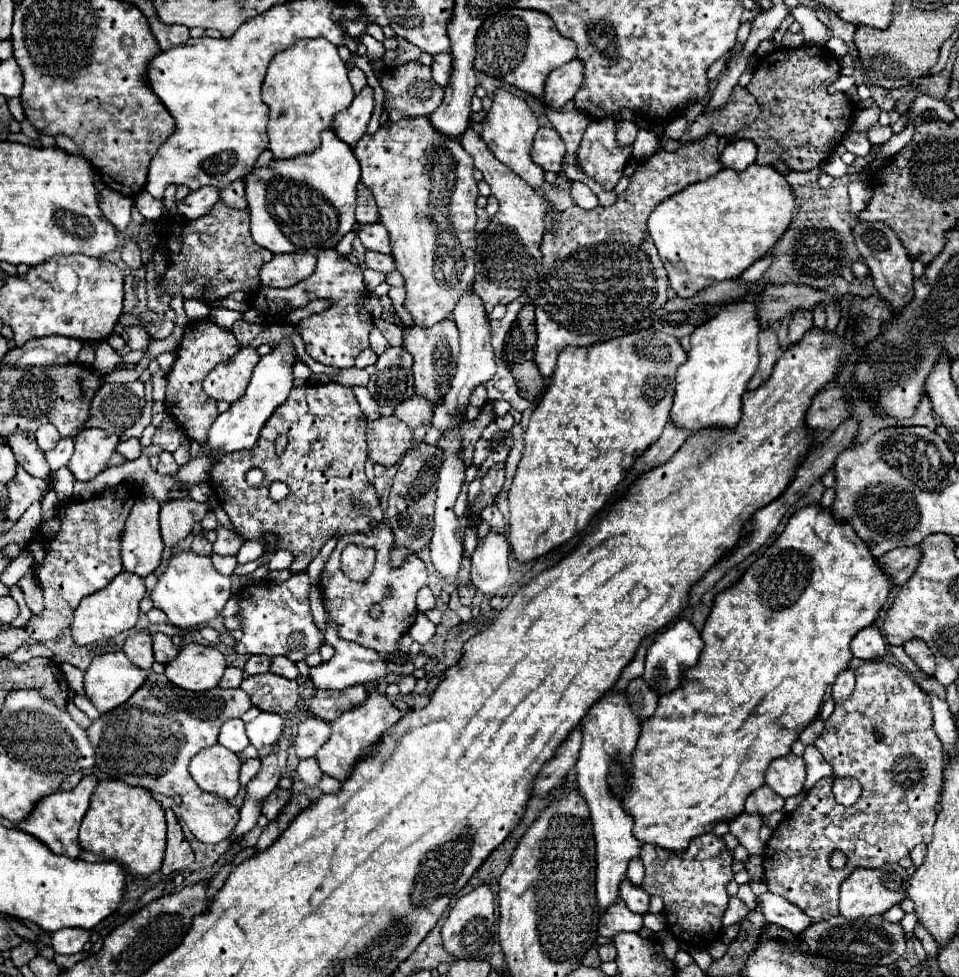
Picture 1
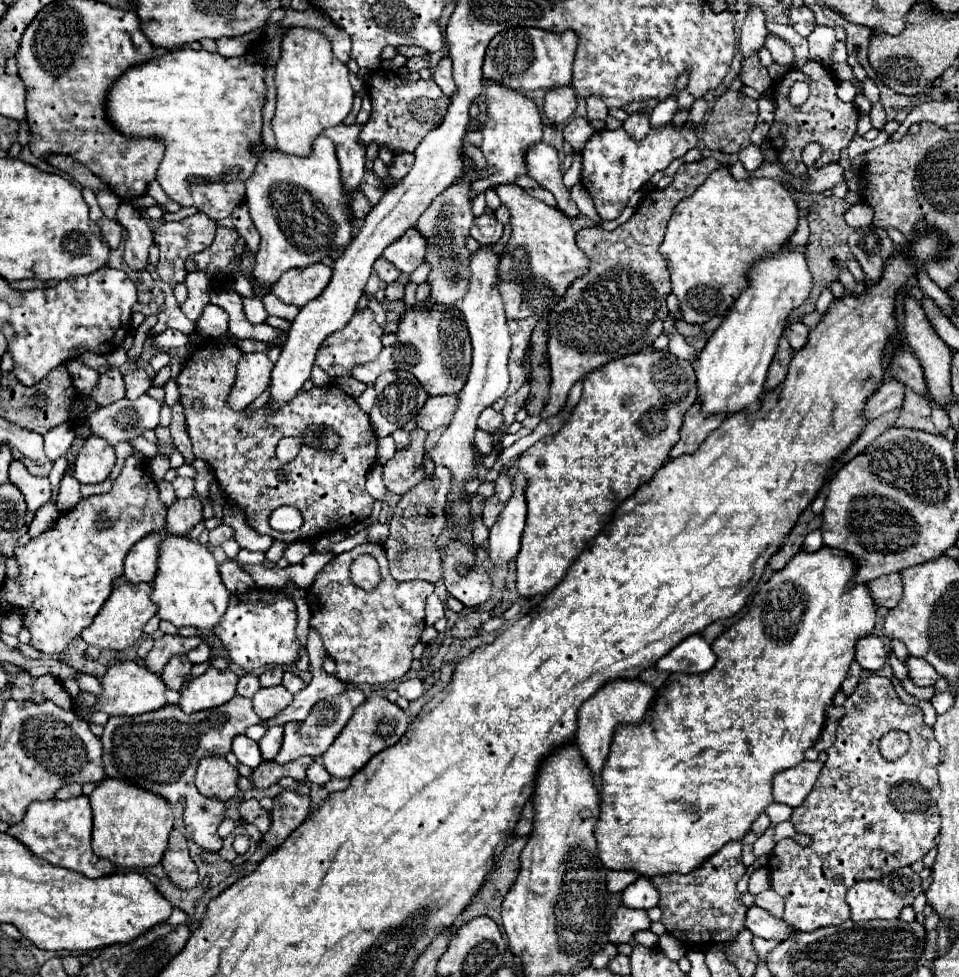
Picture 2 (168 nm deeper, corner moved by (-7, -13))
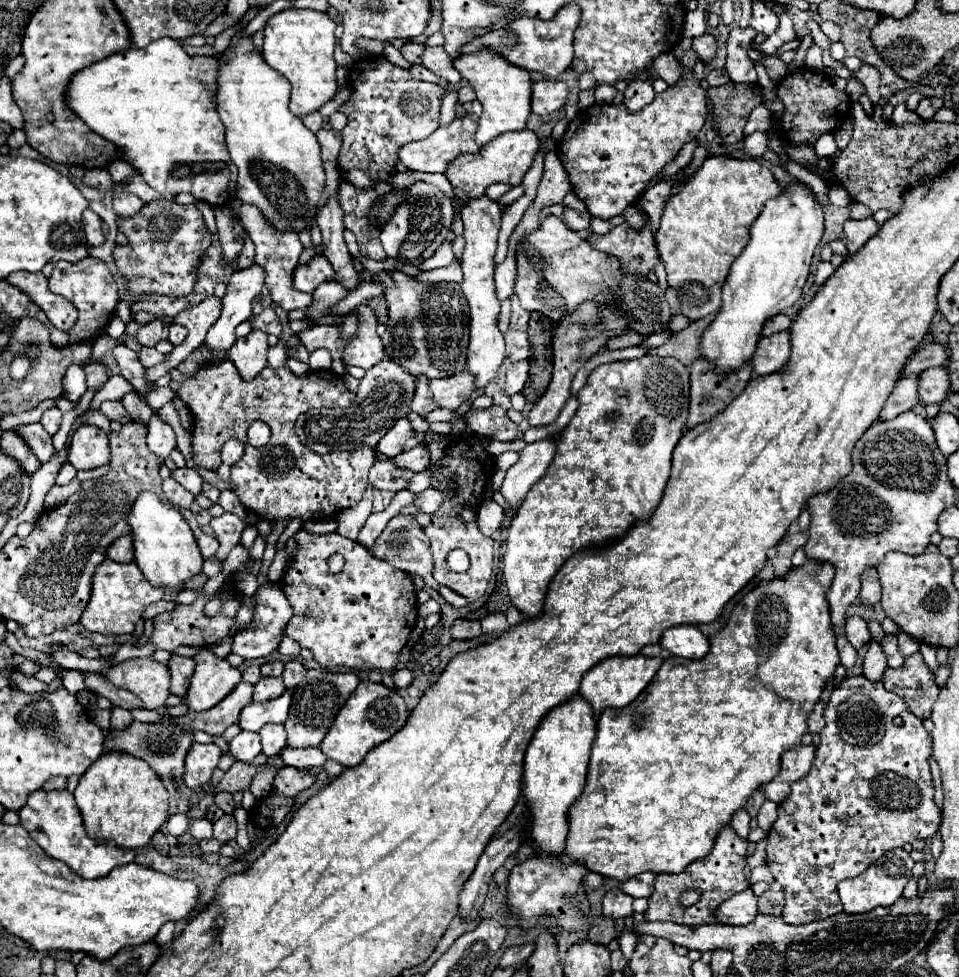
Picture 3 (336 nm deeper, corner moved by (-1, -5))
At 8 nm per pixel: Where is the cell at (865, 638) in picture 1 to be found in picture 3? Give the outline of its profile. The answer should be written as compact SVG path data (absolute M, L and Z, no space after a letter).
M852 616L852 618L846 618L846 636L848 636L848 642L858 650L866 644L870 644L872 640L872 634L866 626L866 622L858 616Z

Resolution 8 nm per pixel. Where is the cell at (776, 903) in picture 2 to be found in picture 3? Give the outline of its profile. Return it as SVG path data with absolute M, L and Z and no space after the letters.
M772 882L768 890L758 898L758 910L766 916L781 916L784 908L784 892L778 882Z

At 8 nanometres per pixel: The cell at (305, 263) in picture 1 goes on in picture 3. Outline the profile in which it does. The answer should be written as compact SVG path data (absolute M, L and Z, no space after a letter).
M316 254L306 264L298 264L292 276L292 284L296 290L310 294L322 280L328 280L330 276L334 276L334 268L330 266L328 258L324 254Z

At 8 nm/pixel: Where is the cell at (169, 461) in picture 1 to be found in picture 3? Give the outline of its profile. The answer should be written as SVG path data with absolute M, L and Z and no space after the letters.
M176 468L174 472L172 472L172 478L176 480L176 482L180 482L188 492L192 492L192 494L198 494L200 490L202 490L202 478L200 478L200 474L196 472L196 470L192 470L192 468Z

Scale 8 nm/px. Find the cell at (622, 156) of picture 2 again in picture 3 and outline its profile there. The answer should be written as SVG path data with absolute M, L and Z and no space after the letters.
M692 72L666 92L656 94L654 102L638 114L628 114L622 104L594 104L580 110L572 118L558 148L574 194L586 204L592 216L608 220L622 214L626 206L644 192L648 180L654 178L686 142L696 138L706 114L706 94Z

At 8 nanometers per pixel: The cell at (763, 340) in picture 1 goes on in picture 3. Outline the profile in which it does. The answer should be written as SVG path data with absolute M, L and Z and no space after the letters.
M778 332L762 340L762 344L758 346L758 356L754 356L754 364L752 364L752 370L756 376L774 374L786 366L790 358L788 340L790 340L788 332Z

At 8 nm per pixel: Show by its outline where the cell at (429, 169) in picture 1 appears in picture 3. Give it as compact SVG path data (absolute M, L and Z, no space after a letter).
M470 116L464 118L456 118L452 124L448 126L440 126L434 134L430 134L426 140L420 142L408 142L400 148L398 158L400 162L410 168L410 170L418 170L418 172L444 173L448 164L452 160L456 160L460 154L476 154L480 152L480 148L474 142L474 134L476 134L476 120L472 120Z

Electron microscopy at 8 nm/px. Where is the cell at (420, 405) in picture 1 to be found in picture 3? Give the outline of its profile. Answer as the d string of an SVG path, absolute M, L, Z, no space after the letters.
M464 370L450 378L430 380L430 390L438 408L456 410L470 398L470 394L474 392L474 384L470 384L470 374Z

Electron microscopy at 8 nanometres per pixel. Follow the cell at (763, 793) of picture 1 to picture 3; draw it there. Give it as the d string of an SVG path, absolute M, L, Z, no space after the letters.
M764 800L764 804L762 804L762 808L760 808L760 812L758 812L758 826L764 830L764 832L768 832L770 828L772 828L772 824L776 822L776 818L778 818L778 804L776 802L772 802L772 800Z

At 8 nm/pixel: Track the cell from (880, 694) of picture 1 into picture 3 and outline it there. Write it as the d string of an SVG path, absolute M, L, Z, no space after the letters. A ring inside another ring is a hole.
M866 676L846 678L830 698L824 710L826 726L820 732L820 746L816 748L816 760L812 770L802 780L794 782L790 800L784 800L778 808L778 820L768 834L766 864L780 882L786 896L786 906L782 918L786 924L806 924L814 920L826 920L842 912L842 902L838 898L836 886L844 878L854 878L862 874L870 864L874 864L882 854L892 848L902 848L914 840L932 838L940 826L940 808L934 802L934 780L930 772L932 740L926 732L922 720L914 716L906 702L894 692L886 690L882 682L870 682ZM852 694L866 694L880 710L884 720L884 736L874 746L854 746L840 738L840 728L836 724L836 706ZM902 716L902 726L894 724L894 718Z

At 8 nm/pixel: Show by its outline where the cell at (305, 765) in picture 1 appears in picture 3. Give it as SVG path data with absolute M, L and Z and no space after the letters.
M284 748L280 756L286 766L312 770L312 772L322 770L322 766L326 764L326 756L322 756L320 748Z

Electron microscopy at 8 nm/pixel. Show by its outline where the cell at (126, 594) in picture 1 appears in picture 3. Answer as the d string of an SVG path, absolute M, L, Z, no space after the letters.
M106 558L94 572L92 596L80 618L80 624L88 632L98 632L104 636L130 634L134 632L136 622L142 618L142 612L146 610L146 606L162 600L162 596L164 596L164 588L150 586L150 582L142 576L142 570L134 562L120 564L120 562Z

